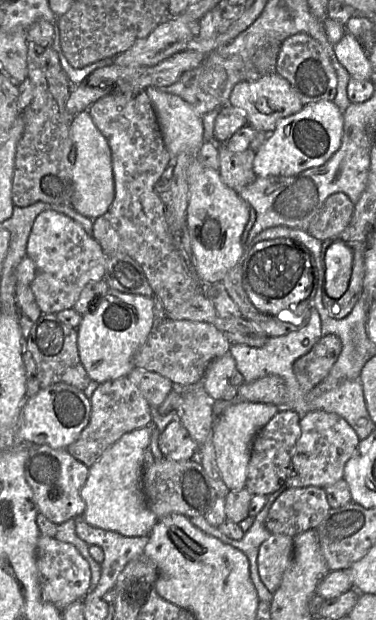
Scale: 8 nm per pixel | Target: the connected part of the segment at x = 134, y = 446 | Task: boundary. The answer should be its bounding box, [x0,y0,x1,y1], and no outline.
[81,424,158,537]

